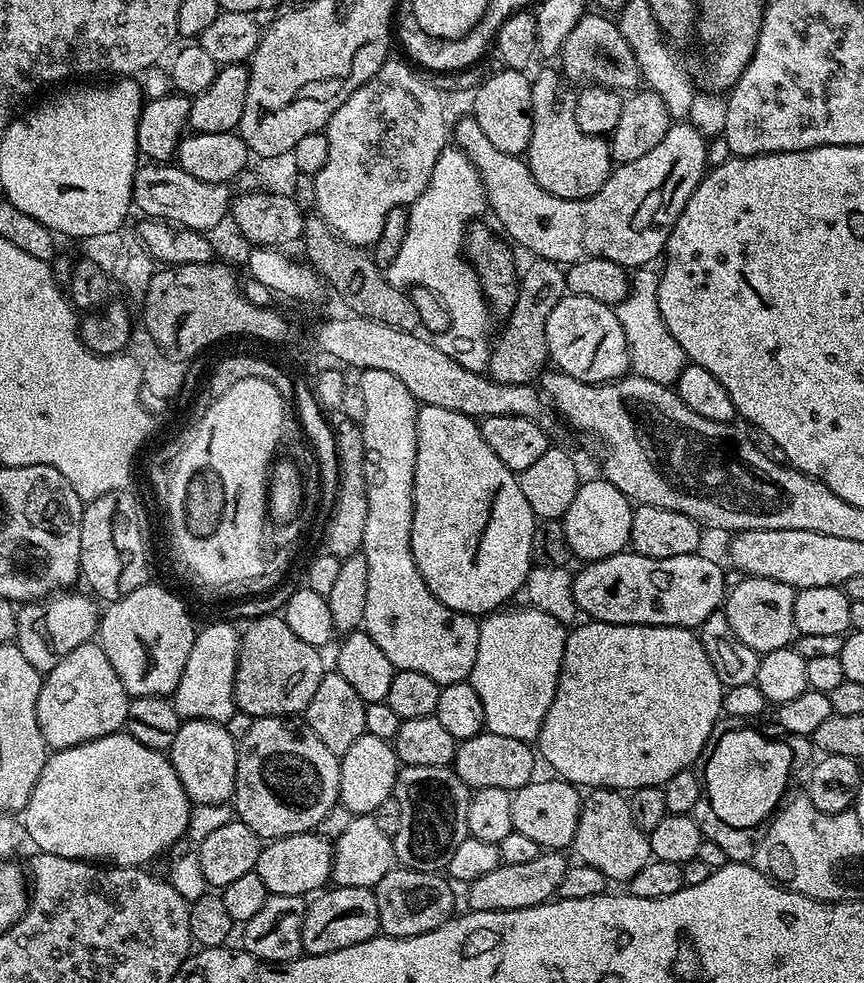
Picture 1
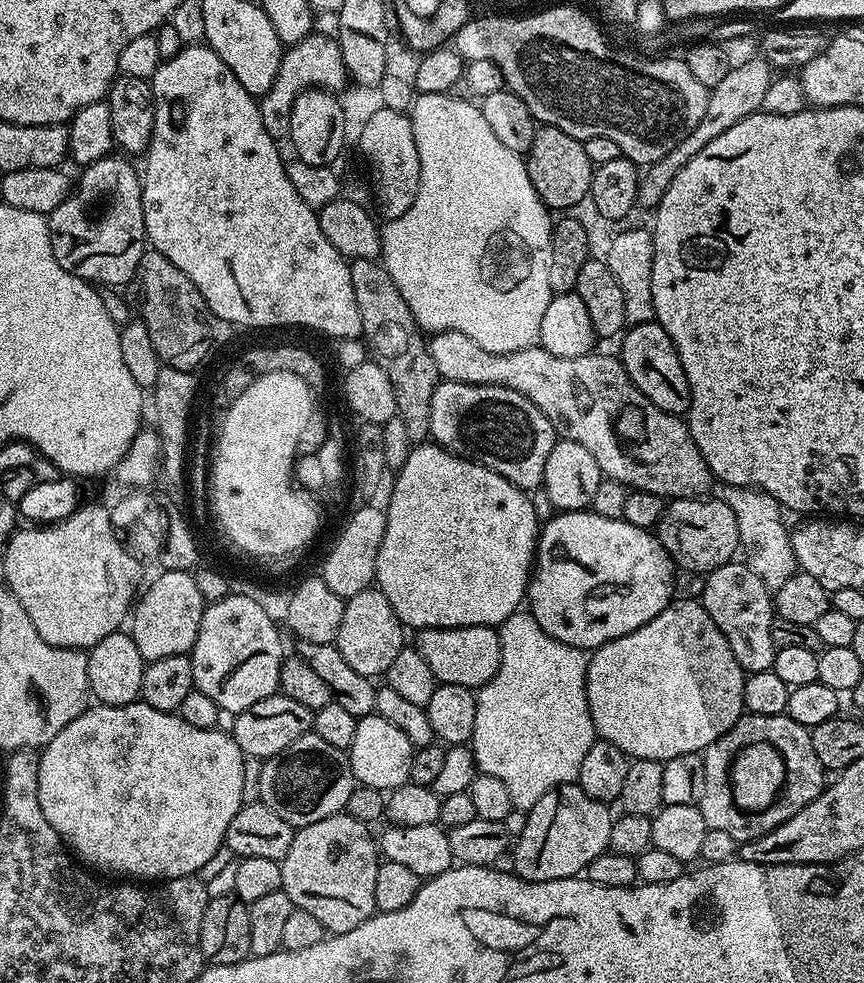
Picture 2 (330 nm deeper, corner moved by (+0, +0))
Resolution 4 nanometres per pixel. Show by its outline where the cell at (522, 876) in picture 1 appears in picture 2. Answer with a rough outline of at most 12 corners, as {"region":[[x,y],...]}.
{"region":[[579,783],[527,809],[511,849],[530,882],[579,877],[609,851],[609,805]]}

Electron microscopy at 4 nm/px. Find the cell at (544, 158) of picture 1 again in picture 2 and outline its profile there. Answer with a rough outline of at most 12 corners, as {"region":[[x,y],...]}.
{"region":[[537,127],[530,182],[549,210],[589,199],[583,143]]}

